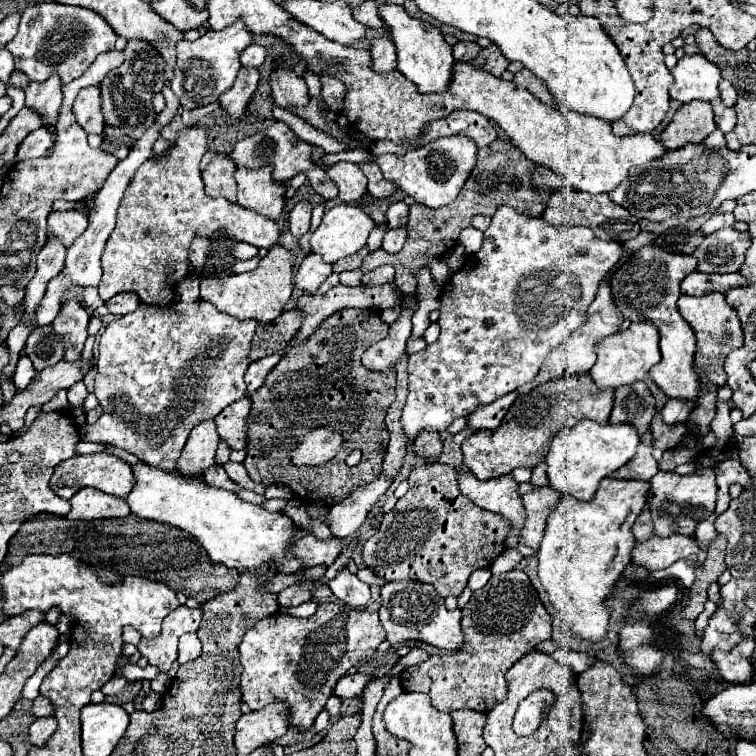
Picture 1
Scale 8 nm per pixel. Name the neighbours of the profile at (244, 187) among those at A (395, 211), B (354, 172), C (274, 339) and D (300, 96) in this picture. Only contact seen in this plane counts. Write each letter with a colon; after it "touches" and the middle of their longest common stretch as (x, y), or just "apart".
A: apart
B: apart
C: apart
D: apart

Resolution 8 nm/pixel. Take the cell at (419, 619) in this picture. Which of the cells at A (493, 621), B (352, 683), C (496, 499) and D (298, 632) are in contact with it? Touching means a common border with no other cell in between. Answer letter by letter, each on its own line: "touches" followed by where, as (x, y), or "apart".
A: touches (462, 635)
B: apart
C: apart
D: touches (379, 619)

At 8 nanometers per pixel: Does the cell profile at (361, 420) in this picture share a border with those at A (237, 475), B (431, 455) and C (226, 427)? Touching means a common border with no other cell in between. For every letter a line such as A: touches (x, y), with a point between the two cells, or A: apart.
A: touches (251, 477)
B: apart
C: touches (246, 421)

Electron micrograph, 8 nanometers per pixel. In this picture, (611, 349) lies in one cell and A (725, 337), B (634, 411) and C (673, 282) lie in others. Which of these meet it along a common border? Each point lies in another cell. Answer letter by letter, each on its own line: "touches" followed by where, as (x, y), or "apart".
A: apart
B: touches (629, 384)
C: touches (658, 341)

